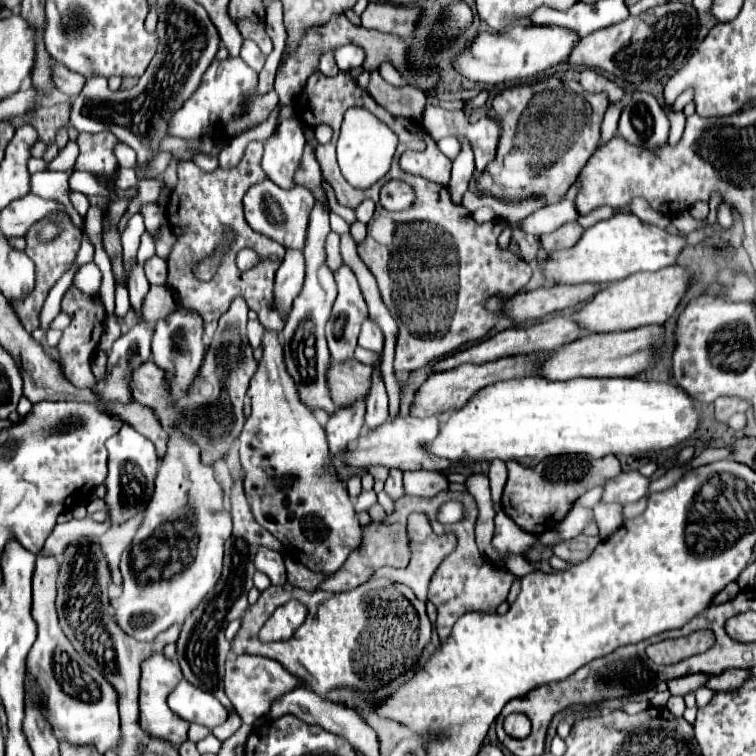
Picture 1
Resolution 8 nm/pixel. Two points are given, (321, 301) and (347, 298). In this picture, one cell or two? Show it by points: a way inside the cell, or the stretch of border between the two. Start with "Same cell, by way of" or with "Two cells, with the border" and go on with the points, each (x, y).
Two cells, with the border (331, 360), (325, 336), (325, 326), (331, 313), (332, 305), (337, 297), (337, 285), (333, 272)

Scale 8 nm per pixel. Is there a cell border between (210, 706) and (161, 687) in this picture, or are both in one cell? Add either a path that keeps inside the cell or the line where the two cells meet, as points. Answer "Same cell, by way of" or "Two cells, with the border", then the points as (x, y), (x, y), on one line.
Two cells, with the border (183, 678), (176, 685), (174, 691), (170, 693), (170, 696), (167, 698), (167, 704), (178, 717), (189, 721), (191, 724)

